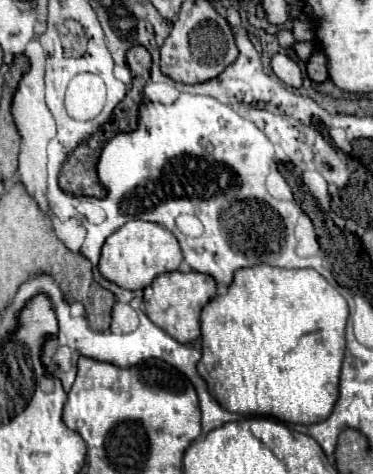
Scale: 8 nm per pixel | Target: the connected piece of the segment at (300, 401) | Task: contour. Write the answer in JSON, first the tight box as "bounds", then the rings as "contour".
{"bounds":[198,265,348,425],"contour":[[[256,265],[256,267],[248,267],[248,269],[238,269],[238,273],[234,273],[234,281],[228,287],[226,295],[216,295],[214,299],[210,299],[204,309],[202,309],[202,361],[198,363],[198,371],[202,375],[202,379],[208,383],[210,393],[216,397],[216,401],[224,407],[230,409],[232,413],[240,413],[240,415],[262,415],[262,417],[270,417],[282,423],[302,423],[302,425],[312,425],[318,421],[324,421],[340,395],[340,367],[342,367],[342,359],[344,359],[344,329],[346,329],[346,321],[348,321],[348,303],[346,299],[314,269],[280,269],[280,267],[270,267],[270,265]]]}

